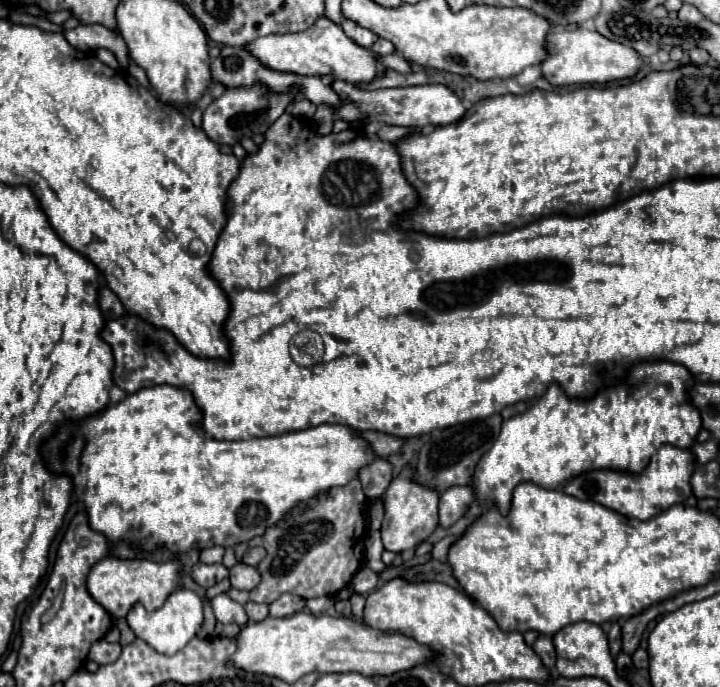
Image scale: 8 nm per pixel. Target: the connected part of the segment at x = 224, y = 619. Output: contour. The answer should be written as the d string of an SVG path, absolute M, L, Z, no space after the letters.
M218 594L214 600L212 600L212 610L214 610L214 616L218 622L222 624L238 624L238 626L244 626L248 622L248 616L244 612L244 606L234 602L228 594Z

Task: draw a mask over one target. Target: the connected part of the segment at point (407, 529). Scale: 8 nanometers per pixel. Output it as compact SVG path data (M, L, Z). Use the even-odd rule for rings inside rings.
M402 470L402 474L390 482L384 492L384 520L382 520L382 542L384 550L400 554L402 550L416 548L424 542L438 526L438 492L430 490L418 482L414 482L410 470Z

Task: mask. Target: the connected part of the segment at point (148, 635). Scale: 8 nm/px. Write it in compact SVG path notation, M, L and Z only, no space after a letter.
M186 588L176 590L174 594L170 594L170 598L166 600L166 604L154 612L148 612L144 606L136 604L132 606L132 610L126 616L128 626L134 630L134 634L144 640L146 644L150 644L154 650L162 652L162 654L176 654L178 650L182 650L202 628L204 622L204 612L202 612L202 598Z

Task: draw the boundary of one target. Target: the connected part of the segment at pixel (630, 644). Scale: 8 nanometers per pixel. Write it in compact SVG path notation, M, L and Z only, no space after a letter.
M654 604L652 608L644 610L644 612L638 614L638 616L628 618L628 620L622 624L623 652L626 652L626 654L632 654L632 652L638 648L644 630L648 628L648 624L650 624L658 614L662 614L662 604Z

